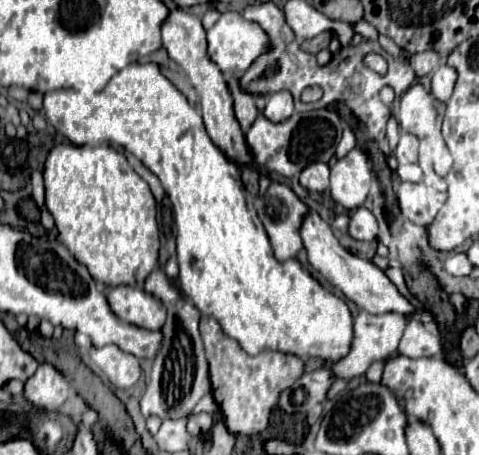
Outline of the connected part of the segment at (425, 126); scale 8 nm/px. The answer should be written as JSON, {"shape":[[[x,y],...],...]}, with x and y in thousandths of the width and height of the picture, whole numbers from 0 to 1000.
{"shape":[[[866,182],[846,200],[833,240],[833,275],[841,288],[862,292],[875,305],[904,292],[912,275],[912,240],[879,182]]]}

